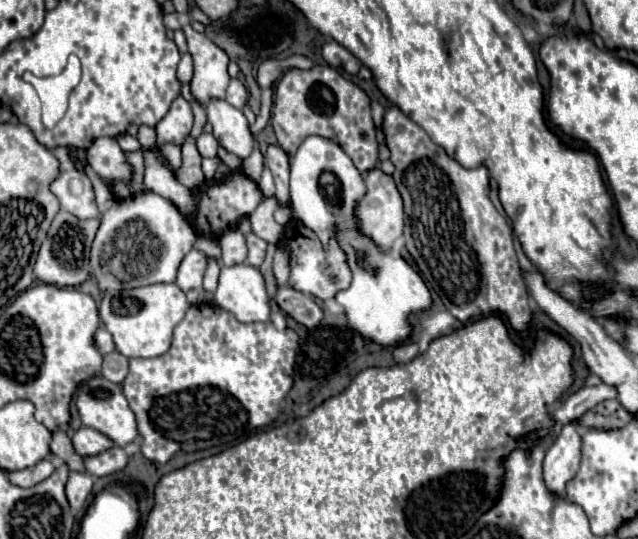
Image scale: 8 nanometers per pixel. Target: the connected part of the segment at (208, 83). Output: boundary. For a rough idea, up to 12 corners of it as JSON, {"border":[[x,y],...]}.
{"border":[[184,26],[194,60],[194,100],[224,98],[230,58],[208,36]]}

